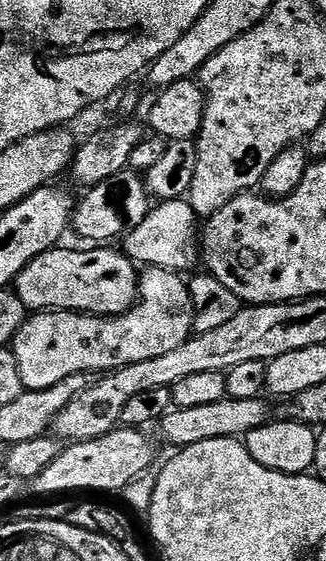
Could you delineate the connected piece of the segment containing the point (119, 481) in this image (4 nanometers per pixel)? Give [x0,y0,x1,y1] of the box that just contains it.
[31,429,153,495]

